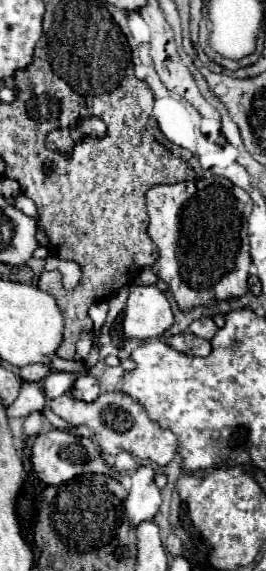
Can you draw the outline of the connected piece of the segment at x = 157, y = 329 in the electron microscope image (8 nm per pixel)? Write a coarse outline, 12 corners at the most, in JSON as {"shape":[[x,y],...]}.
{"shape":[[131,286],[123,332],[159,338],[173,326],[157,286]]}

